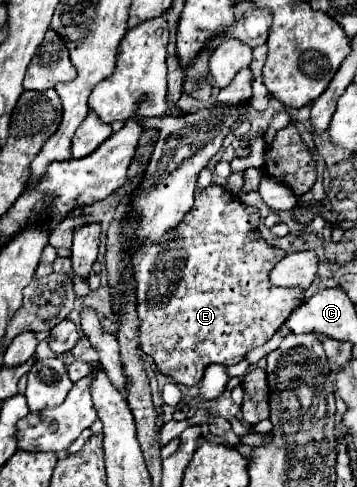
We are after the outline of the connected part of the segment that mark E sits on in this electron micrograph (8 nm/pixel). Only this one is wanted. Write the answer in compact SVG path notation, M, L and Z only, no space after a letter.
M220 184L198 188L192 210L178 226L178 240L174 238L174 230L160 242L144 240L140 254L132 264L134 278L138 282L136 308L140 318L140 348L152 356L160 374L190 388L202 380L208 364L216 362L234 366L244 360L250 350L266 344L288 320L292 310L304 302L304 292L296 288L280 288L270 282L270 270L286 256L286 252L268 246L264 238L250 238L250 232L260 226L260 210L240 202Z

